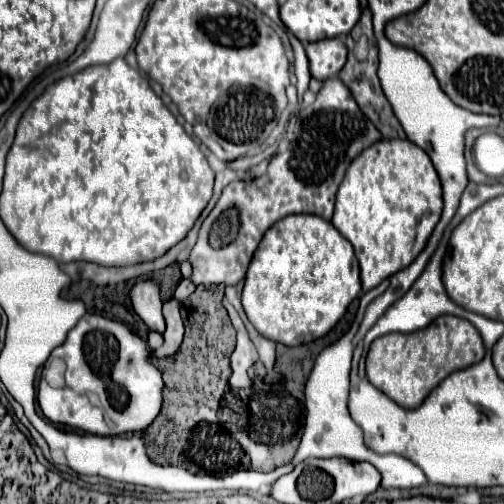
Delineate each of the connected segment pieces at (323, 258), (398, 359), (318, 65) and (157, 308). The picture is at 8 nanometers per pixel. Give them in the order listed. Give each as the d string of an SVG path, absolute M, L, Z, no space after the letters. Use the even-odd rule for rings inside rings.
M299 213L283 217L281 221L277 221L267 229L247 269L245 287L243 287L243 309L249 321L263 337L289 347L303 345L327 335L331 327L347 311L349 303L361 291L359 273L355 271L355 275L351 275L353 257L355 253L351 243L343 239L339 231L319 215Z
M441 315L425 329L413 333L389 333L375 339L367 353L367 379L373 387L379 387L387 397L405 409L415 409L423 399L439 385L449 373L465 369L485 355L483 341L477 329L455 315ZM449 345L451 345L451 367L449 367Z
M321 39L315 43L307 43L305 53L309 59L311 77L317 81L335 77L347 61L347 47L343 39Z
M139 279L129 291L129 299L135 313L147 323L149 329L161 333L165 331L165 321L161 315L161 295L159 295L159 285L155 281Z

